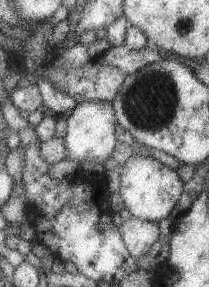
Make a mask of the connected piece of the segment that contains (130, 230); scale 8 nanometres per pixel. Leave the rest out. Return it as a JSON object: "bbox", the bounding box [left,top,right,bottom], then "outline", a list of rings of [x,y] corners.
{"bbox":[118,217,159,264],"outline":[[[131,217],[118,227],[121,241],[135,264],[145,258],[151,245],[159,238],[157,223],[143,221],[137,217]]]}

